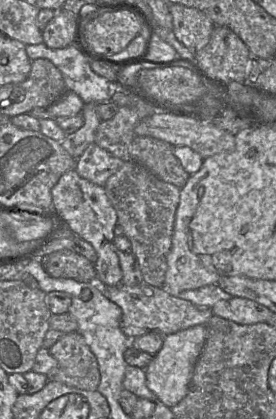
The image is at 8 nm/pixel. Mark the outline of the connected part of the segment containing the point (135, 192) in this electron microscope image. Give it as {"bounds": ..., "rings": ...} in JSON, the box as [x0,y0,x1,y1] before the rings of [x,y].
{"bounds":[104,160,180,287],"rings":[[[133,160],[124,162],[123,166],[108,178],[104,189],[117,213],[117,222],[121,232],[131,242],[131,249],[138,260],[143,281],[155,287],[162,287],[167,271],[167,255],[172,245],[175,214],[180,200],[180,189],[159,179],[143,165]]]}

